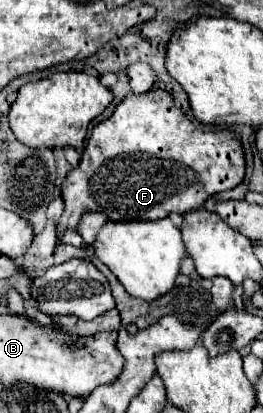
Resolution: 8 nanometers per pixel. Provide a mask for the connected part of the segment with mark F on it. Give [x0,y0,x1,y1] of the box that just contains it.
[57,89,245,229]

